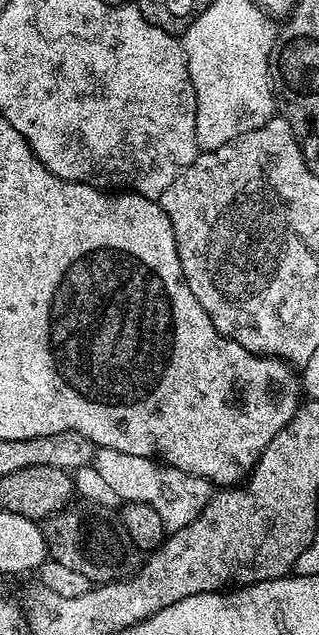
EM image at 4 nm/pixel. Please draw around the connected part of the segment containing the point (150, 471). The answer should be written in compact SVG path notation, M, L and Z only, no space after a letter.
M120 449L105 450L104 457L104 474L108 485L112 485L112 489L116 489L119 496L125 494L129 502L152 505L152 509L160 513L167 532L179 531L184 529L184 525L196 521L196 517L202 514L204 505L210 500L212 484L206 479L198 479L186 471L181 471L176 465L167 465L157 458L120 453Z

